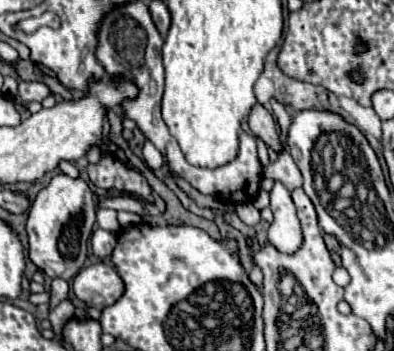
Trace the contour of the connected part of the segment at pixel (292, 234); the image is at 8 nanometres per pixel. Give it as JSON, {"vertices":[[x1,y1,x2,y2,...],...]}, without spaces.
{"vertices":[[275,181,271,189,271,211,275,215,271,227,269,227,269,241,283,253,293,253,301,241,301,225,295,217,295,205,291,199,291,191]]}

